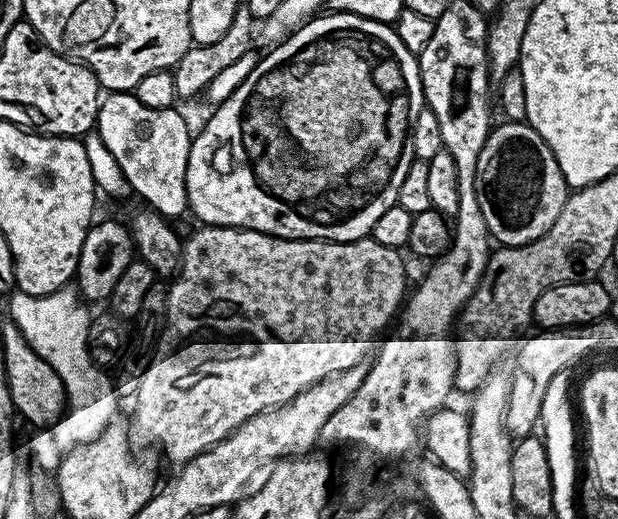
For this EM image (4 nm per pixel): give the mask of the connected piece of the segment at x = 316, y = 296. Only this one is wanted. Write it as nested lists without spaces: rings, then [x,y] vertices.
[[[204,225],[199,229],[201,231],[196,231],[189,239],[183,240],[184,252],[180,258],[180,270],[168,287],[168,319],[164,322],[164,328],[161,329],[160,337],[148,359],[148,368],[140,378],[134,396],[136,408],[132,411],[132,423],[130,422],[130,439],[133,444],[157,443],[164,450],[165,457],[176,463],[175,465],[189,463],[198,453],[208,450],[234,429],[238,429],[238,425],[250,421],[250,417],[267,411],[270,407],[282,405],[310,385],[361,362],[372,338],[391,319],[393,322],[398,308],[406,299],[401,252],[394,247],[378,245],[378,241],[370,237],[355,239],[349,243],[332,243],[329,239],[283,239],[241,227]]]

